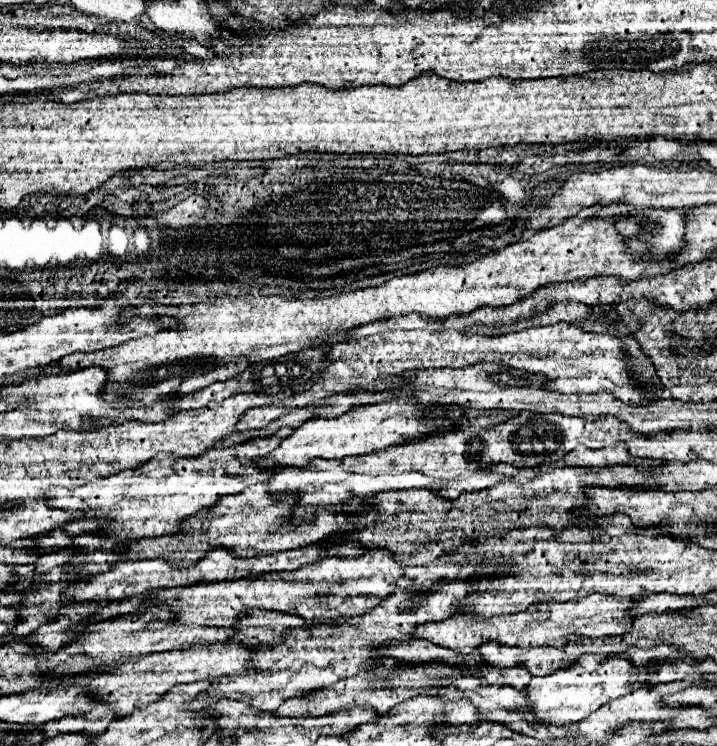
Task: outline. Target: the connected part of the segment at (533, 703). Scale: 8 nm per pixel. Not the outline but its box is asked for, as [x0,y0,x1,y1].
[526,654,646,724]

